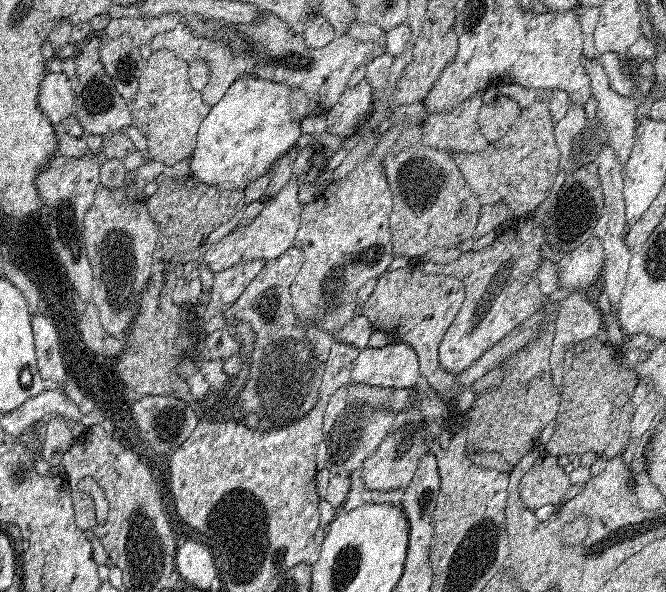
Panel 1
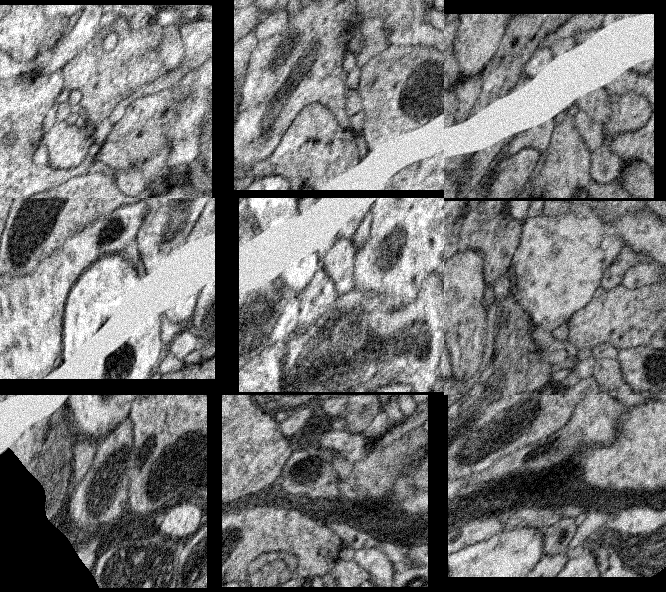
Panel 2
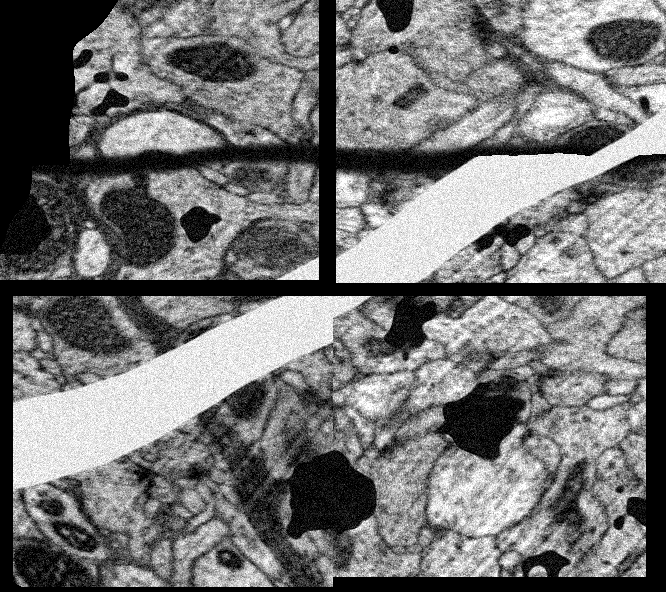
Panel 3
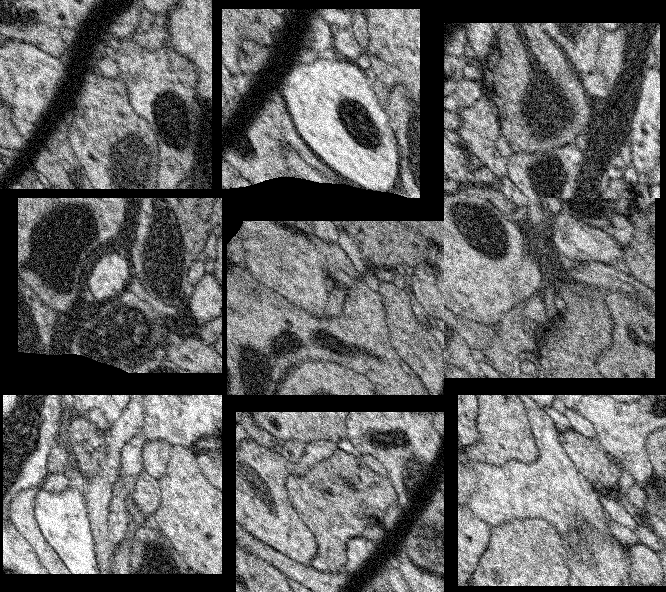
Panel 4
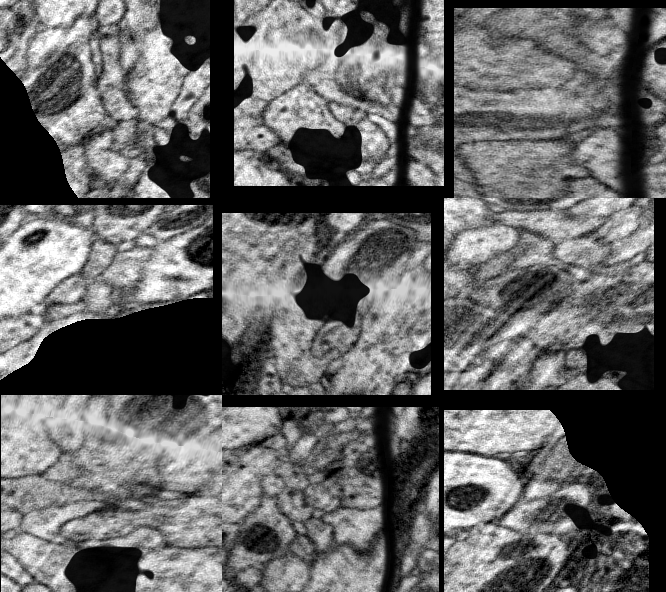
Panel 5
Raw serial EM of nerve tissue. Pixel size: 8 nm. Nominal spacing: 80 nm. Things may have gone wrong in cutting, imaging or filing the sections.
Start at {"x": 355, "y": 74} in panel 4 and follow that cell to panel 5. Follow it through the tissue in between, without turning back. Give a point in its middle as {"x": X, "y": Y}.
{"x": 449, "y": 493}

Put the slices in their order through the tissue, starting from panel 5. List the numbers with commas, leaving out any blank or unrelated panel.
5, 2, 1, 3, 4

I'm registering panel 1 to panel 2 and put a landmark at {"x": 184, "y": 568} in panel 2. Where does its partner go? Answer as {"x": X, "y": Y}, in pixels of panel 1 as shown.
{"x": 158, "y": 582}

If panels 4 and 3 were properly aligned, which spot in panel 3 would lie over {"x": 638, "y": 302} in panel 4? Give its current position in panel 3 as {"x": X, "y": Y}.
{"x": 450, "y": 129}

